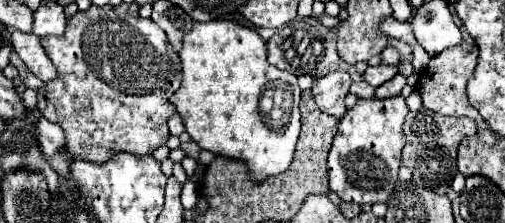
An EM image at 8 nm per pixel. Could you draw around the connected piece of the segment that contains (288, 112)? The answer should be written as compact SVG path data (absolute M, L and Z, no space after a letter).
M233 20L195 22L179 52L183 80L169 102L185 122L185 130L203 150L245 160L253 178L263 180L287 170L299 136L297 76L267 62L263 38Z

